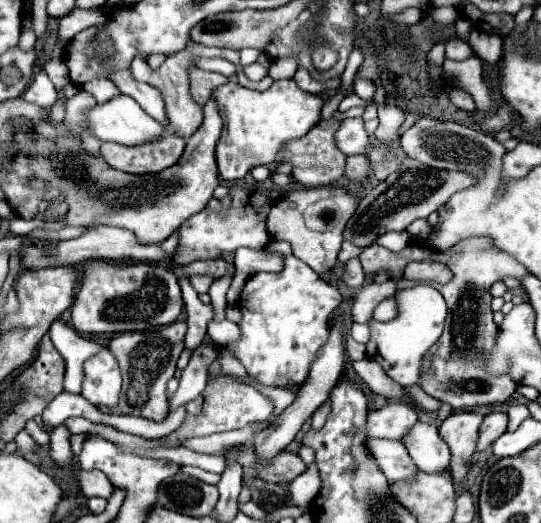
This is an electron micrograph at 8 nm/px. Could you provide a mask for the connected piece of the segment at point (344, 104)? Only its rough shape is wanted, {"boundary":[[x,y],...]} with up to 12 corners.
{"boundary":[[348,95],[340,101],[338,111],[350,107],[368,107],[370,101],[362,101],[356,95]]}

